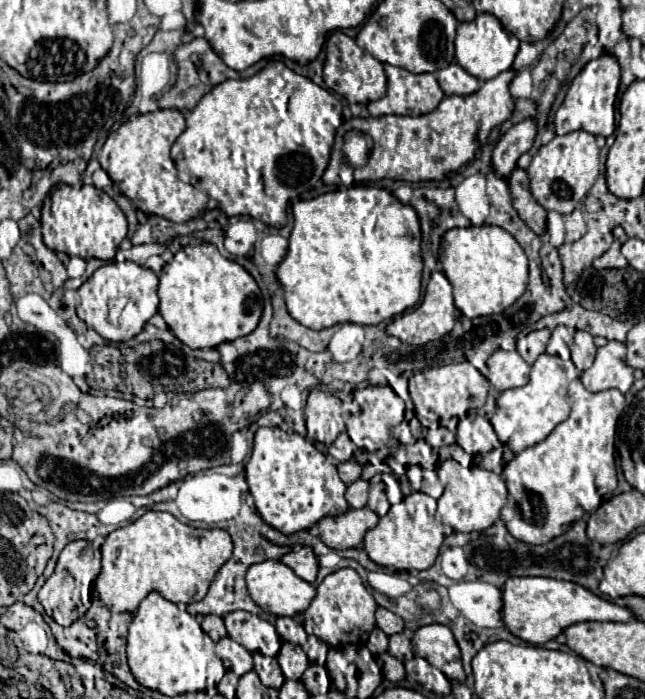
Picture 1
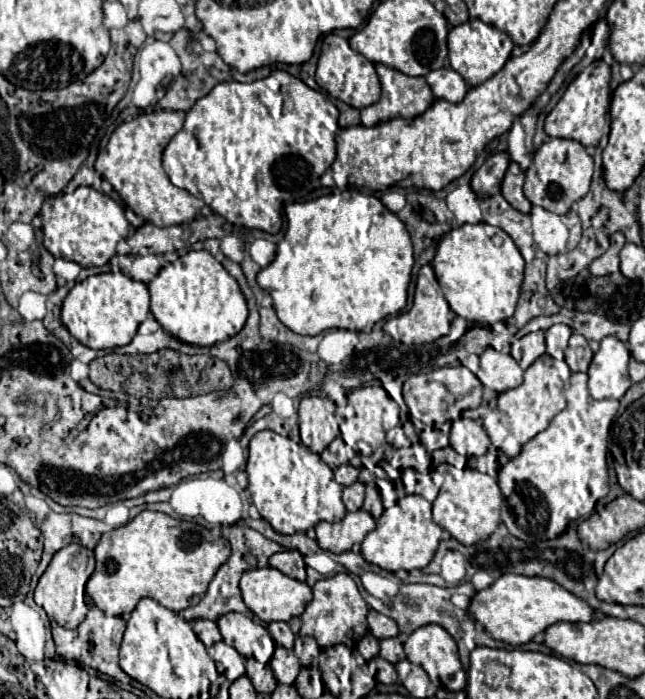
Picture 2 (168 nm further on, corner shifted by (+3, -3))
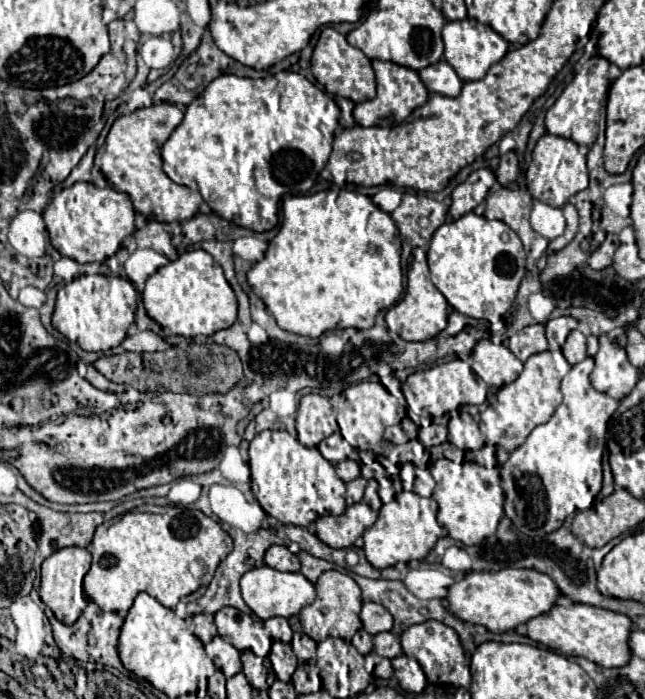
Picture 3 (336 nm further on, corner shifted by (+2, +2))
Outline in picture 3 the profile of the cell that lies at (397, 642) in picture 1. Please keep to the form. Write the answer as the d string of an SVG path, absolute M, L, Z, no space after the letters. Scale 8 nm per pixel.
M380 632L374 636L374 652L384 658L396 658L402 654L402 646L392 632Z

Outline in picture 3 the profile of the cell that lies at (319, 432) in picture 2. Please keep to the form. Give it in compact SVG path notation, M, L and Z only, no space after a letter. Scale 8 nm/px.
M304 394L300 398L298 414L296 414L296 430L298 440L306 448L316 448L326 436L338 430L336 414L328 396L320 394Z

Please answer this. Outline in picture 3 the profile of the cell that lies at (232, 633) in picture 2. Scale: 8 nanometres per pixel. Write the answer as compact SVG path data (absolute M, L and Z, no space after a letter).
M222 608L214 614L218 634L240 652L252 650L256 656L268 656L272 640L264 632L264 624L238 608Z

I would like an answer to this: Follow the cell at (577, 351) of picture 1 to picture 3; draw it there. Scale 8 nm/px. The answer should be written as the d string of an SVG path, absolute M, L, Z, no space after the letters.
M574 330L570 332L566 344L562 346L562 354L570 364L578 364L582 362L588 354L586 354L586 336L582 334L582 330Z

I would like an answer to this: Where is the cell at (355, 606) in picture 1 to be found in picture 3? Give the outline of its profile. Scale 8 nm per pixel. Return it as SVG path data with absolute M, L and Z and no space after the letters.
M328 570L324 574L320 574L320 578L316 580L314 586L316 586L316 600L310 606L302 608L302 612L298 614L304 634L308 634L314 642L322 642L328 636L352 640L352 636L362 628L362 620L360 620L362 592L360 592L360 586L348 574L338 572L338 570Z

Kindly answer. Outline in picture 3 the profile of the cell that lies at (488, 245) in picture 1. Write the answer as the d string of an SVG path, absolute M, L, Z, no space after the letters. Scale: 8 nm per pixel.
M474 212L464 214L456 222L446 222L430 240L428 264L430 280L452 308L470 318L487 320L491 333L503 332L504 315L526 274L526 254L518 234L510 226L476 216Z

